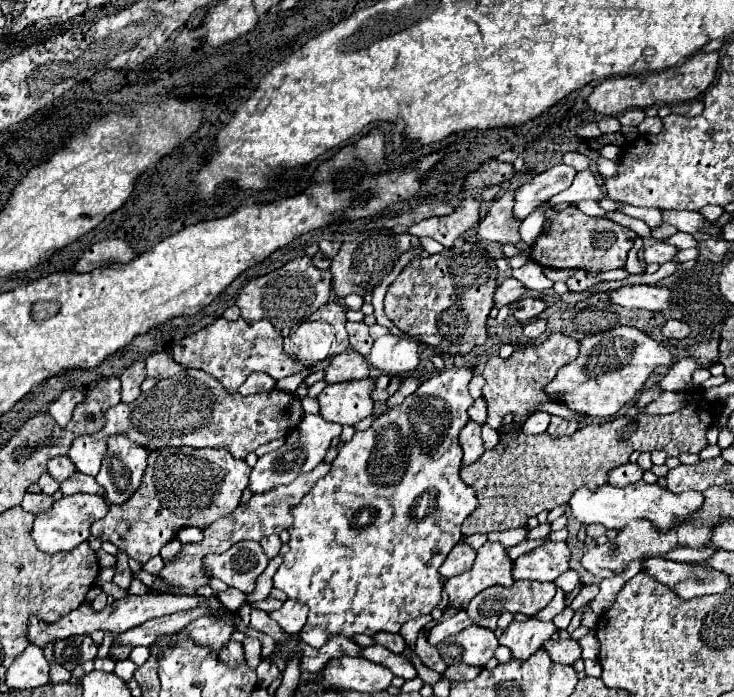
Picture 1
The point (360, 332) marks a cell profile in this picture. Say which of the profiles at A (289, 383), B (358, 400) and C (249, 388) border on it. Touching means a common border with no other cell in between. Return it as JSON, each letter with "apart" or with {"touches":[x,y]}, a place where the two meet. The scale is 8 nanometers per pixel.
{"A":"apart","B":"apart","C":"apart"}

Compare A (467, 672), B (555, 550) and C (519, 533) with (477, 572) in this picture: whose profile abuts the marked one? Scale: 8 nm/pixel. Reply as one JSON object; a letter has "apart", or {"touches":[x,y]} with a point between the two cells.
{"A":"apart","B":{"touches":[512,571]},"C":{"touches":[499,542]}}

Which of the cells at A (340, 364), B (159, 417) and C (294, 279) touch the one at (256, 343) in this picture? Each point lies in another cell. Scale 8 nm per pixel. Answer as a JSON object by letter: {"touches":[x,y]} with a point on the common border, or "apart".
{"A":"apart","B":{"touches":[213,377]},"C":{"touches":[262,319]}}

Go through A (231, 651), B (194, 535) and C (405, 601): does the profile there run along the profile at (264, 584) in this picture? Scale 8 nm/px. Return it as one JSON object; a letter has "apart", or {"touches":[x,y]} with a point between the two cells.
{"A":"apart","B":"apart","C":{"touches":[276,571]}}

